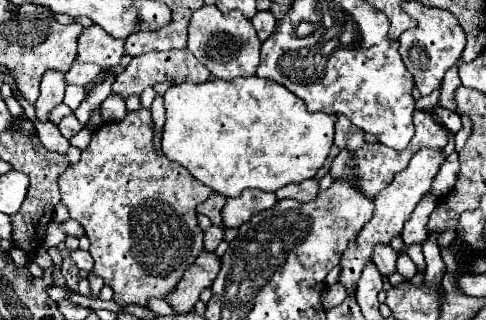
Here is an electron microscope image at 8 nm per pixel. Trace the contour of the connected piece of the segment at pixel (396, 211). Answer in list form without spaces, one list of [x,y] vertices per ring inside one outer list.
[[[420,149],[408,163],[408,167],[400,173],[396,173],[394,181],[382,189],[376,197],[374,197],[374,215],[372,219],[362,227],[362,231],[358,233],[356,237],[356,245],[348,247],[348,251],[342,253],[342,259],[340,259],[340,285],[346,287],[346,293],[350,297],[356,295],[356,283],[362,275],[362,269],[372,263],[372,249],[376,245],[390,245],[390,239],[394,235],[400,235],[402,233],[402,227],[404,223],[410,219],[410,213],[414,211],[416,203],[424,197],[424,193],[428,193],[430,189],[430,183],[434,179],[434,175],[438,173],[438,167],[440,163],[444,161],[444,155],[440,153],[440,149]]]

